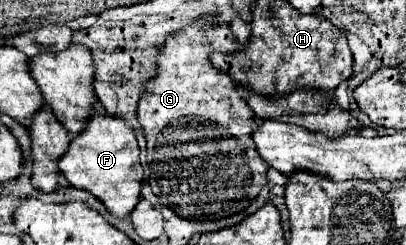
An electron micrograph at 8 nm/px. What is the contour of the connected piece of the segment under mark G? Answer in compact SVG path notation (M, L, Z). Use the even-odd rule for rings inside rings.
M200 22L184 28L182 32L168 38L166 46L160 50L158 56L158 76L150 80L148 92L140 98L138 104L138 120L146 142L152 140L154 132L164 130L166 124L174 124L182 118L202 118L214 120L214 124L228 124L234 120L246 120L254 128L254 112L242 104L242 96L238 96L238 88L234 82L218 72L212 62L212 52L240 52L242 44L232 36L228 26L220 28L204 28Z

